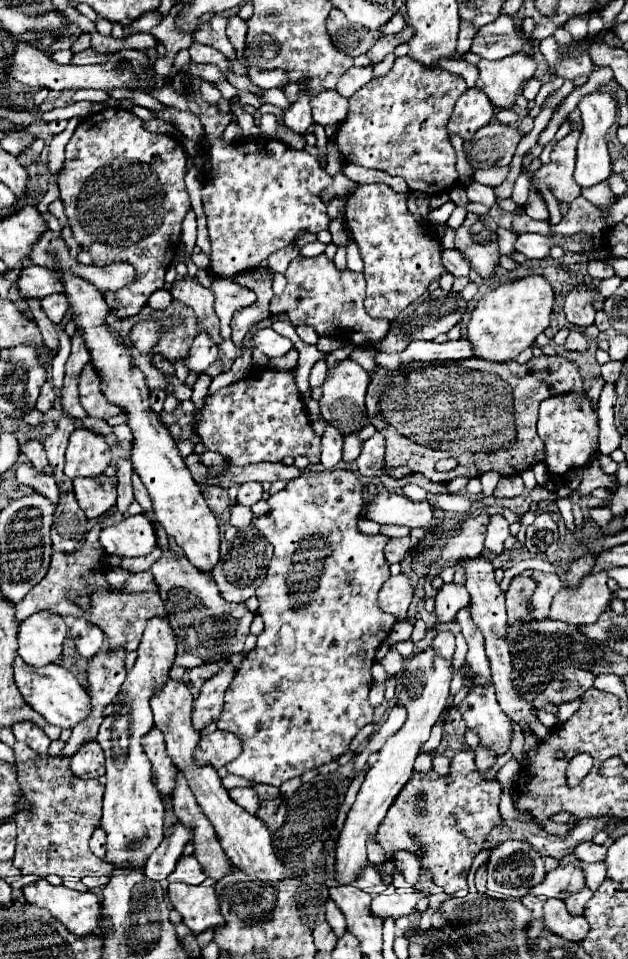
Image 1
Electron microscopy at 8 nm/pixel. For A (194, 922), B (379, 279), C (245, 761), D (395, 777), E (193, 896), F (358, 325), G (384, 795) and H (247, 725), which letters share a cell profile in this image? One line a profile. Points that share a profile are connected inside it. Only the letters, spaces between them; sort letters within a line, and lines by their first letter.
A E
B
C H
D G
F

